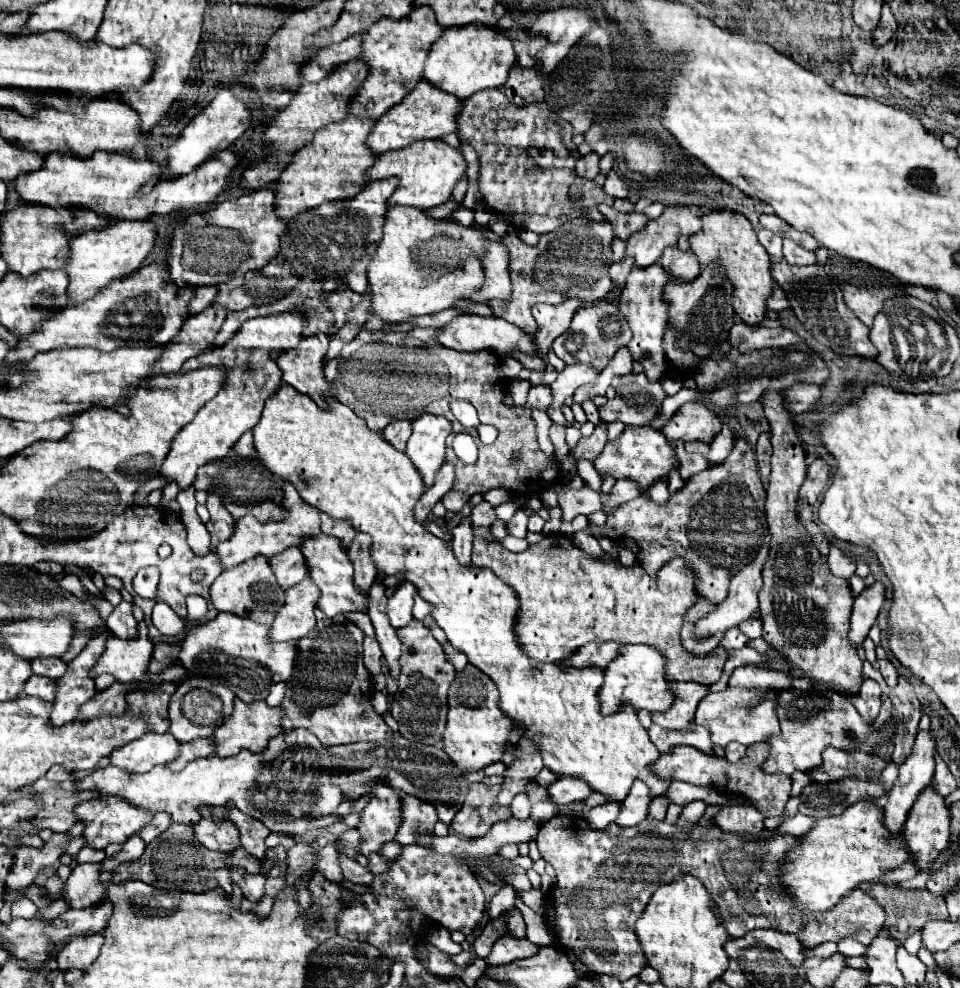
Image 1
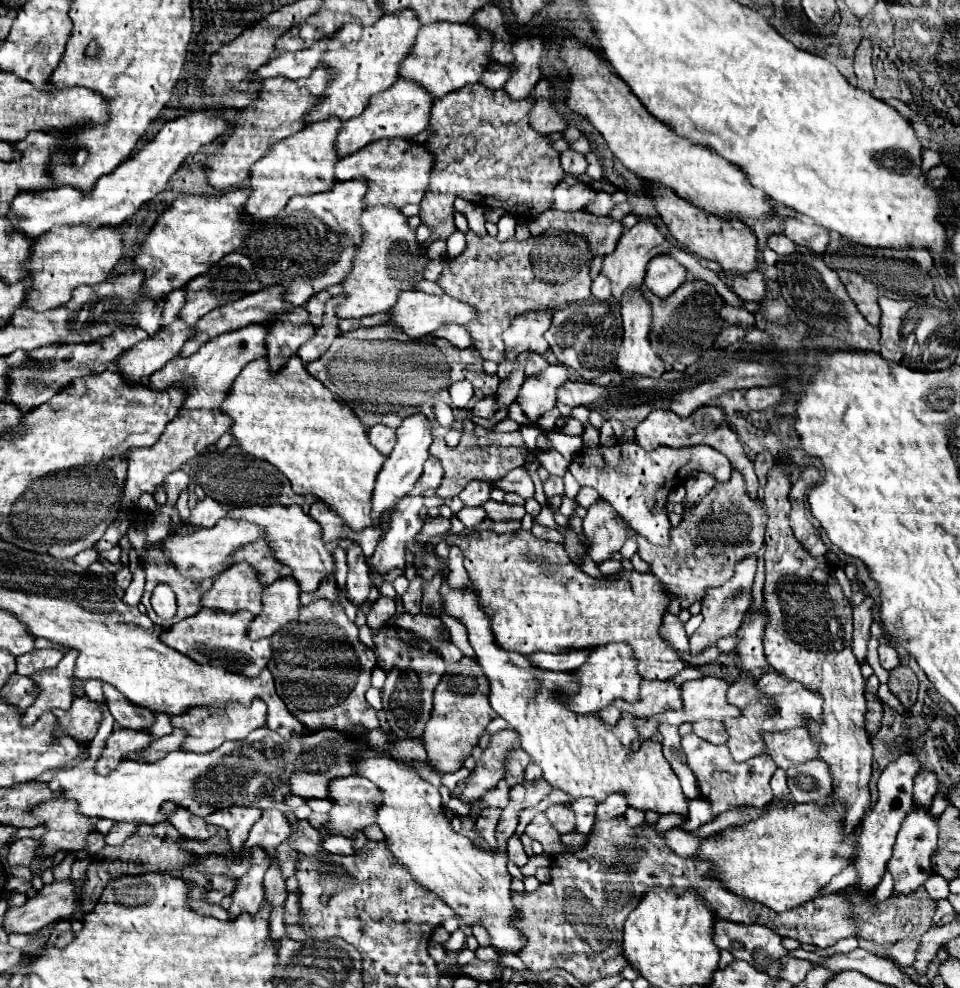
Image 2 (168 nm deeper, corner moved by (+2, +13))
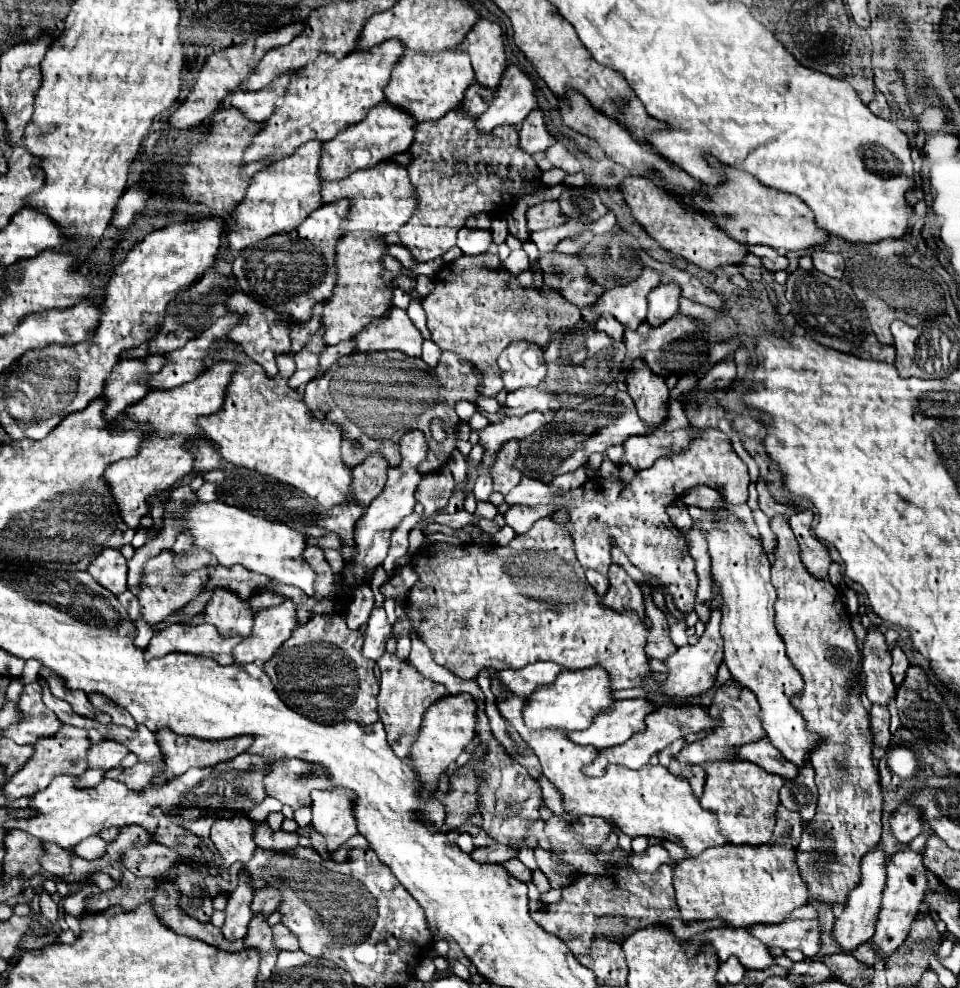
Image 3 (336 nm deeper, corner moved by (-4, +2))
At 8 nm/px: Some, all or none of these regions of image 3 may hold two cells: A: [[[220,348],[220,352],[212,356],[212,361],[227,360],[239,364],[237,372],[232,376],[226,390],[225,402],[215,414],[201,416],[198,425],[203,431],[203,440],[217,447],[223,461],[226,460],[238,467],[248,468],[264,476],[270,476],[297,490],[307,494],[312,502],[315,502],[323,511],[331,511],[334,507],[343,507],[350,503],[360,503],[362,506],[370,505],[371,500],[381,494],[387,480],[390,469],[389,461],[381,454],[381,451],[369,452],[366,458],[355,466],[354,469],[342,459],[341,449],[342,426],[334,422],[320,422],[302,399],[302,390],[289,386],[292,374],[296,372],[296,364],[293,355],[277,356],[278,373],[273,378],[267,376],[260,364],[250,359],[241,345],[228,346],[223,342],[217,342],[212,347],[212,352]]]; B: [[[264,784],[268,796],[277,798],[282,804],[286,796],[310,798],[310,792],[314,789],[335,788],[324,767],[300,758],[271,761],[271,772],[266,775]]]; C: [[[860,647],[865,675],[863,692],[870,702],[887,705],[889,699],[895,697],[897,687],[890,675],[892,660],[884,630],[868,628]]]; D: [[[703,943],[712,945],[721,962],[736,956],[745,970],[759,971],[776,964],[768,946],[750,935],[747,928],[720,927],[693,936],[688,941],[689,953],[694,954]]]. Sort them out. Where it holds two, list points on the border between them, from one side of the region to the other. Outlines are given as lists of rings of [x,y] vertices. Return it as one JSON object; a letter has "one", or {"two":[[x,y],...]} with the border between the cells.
{"A":{"two":[[353,469],[353,495],[359,502]]},"B":"one","C":"one","D":"one"}

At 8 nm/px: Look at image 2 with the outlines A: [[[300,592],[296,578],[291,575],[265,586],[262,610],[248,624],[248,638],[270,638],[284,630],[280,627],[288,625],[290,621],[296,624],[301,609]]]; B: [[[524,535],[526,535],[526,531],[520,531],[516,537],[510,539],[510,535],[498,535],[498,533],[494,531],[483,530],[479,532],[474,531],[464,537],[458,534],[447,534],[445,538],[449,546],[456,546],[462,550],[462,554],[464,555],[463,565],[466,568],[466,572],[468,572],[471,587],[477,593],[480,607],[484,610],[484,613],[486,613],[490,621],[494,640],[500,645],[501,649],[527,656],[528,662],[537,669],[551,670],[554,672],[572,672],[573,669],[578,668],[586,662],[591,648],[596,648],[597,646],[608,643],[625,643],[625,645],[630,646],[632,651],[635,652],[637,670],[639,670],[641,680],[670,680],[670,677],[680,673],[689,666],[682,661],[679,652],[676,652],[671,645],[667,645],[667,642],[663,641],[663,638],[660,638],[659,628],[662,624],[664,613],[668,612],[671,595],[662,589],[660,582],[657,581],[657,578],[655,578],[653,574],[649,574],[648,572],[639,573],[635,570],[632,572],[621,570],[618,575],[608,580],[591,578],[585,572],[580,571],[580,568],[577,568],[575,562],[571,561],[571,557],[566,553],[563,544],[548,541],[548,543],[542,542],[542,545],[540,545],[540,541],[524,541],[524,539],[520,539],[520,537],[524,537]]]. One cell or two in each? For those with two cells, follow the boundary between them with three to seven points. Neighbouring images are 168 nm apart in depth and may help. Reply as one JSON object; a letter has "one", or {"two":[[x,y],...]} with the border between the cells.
{"A":"one","B":{"two":[[589,650],[580,648],[556,653],[536,651],[527,656]]}}

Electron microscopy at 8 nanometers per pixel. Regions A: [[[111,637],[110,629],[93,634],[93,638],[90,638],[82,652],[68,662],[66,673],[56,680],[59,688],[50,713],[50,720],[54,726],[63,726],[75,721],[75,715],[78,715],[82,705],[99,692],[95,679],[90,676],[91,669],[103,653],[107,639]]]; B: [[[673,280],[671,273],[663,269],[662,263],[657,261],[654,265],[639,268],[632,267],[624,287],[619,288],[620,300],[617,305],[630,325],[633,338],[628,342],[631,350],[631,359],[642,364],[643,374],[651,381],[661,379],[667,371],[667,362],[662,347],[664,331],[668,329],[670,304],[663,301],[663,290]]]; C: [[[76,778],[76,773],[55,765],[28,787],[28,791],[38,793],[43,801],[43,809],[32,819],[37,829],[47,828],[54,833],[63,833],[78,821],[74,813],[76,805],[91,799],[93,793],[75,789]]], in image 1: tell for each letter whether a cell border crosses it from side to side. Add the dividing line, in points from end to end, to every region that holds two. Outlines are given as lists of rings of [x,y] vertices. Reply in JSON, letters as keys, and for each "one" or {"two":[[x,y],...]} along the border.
{"A":"one","B":"one","C":"one"}

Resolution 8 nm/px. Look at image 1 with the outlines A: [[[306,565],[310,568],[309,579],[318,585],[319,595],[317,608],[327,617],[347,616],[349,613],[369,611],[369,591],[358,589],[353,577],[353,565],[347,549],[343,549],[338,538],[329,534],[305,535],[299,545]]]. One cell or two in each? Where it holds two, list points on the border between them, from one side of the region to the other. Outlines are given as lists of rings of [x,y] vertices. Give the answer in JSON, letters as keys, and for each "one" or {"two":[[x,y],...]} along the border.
{"A":"one"}

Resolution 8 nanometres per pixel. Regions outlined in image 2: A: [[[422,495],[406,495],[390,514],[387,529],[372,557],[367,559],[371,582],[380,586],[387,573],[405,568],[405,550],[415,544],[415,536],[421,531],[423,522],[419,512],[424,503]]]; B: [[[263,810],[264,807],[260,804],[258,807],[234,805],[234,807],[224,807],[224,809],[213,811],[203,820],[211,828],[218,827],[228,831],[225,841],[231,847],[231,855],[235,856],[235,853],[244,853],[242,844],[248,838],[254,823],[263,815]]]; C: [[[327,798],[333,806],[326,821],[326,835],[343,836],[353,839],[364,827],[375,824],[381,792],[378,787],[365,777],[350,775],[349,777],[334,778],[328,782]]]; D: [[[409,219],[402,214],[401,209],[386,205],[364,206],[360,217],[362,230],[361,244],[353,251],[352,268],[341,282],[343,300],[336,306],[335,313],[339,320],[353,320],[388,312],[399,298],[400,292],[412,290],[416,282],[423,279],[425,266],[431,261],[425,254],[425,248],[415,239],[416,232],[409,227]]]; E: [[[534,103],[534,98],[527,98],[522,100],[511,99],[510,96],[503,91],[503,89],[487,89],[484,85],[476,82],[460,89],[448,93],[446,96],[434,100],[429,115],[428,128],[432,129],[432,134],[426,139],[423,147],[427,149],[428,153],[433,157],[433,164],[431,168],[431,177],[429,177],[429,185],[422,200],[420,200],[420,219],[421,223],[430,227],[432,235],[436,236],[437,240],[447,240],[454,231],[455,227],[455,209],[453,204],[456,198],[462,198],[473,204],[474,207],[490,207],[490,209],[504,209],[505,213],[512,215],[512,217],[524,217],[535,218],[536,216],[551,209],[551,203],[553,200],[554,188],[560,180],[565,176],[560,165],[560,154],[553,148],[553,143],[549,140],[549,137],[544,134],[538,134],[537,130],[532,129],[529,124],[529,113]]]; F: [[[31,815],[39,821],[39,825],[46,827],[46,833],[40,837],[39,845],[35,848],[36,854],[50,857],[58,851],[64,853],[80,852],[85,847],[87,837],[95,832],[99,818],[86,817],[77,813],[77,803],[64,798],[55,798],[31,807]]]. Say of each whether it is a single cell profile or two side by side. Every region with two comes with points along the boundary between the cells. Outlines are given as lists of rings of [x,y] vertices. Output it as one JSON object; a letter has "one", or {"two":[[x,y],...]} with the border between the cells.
{"A":"one","B":"one","C":"one","D":"one","E":"one","F":"one"}

